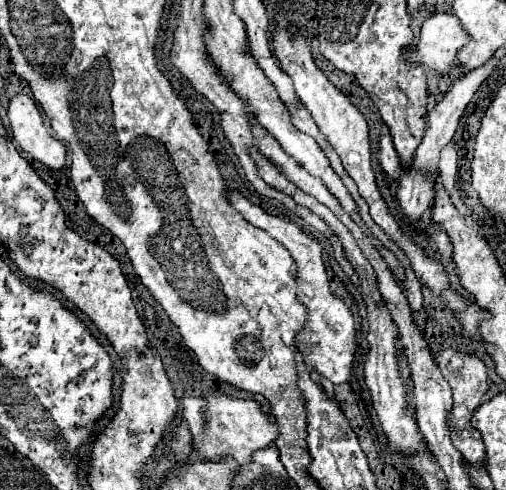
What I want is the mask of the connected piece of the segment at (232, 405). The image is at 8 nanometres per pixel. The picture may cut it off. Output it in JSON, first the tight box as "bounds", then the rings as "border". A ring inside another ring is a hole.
{"bounds":[193,393,279,465],"border":[[[211,393],[207,395],[205,415],[209,427],[207,435],[199,445],[193,445],[193,449],[209,461],[217,461],[223,459],[223,455],[231,455],[239,465],[249,465],[253,461],[253,453],[271,447],[279,435],[279,425],[275,423],[275,417],[253,399],[237,399]]]}

